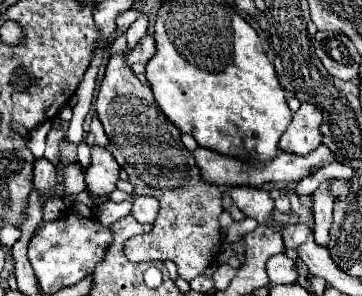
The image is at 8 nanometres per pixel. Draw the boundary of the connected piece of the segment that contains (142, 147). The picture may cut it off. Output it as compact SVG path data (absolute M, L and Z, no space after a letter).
M145 16L135 20L125 32L127 50L121 54L113 54L109 58L107 72L95 102L95 110L105 128L105 134L109 136L107 148L111 150L119 166L127 170L135 194L153 196L161 204L159 216L153 222L153 230L149 234L127 240L125 256L131 262L171 260L175 262L181 278L193 280L195 276L203 274L223 250L219 226L219 216L223 212L221 206L223 190L201 178L193 154L181 142L181 132L161 112L153 98L151 88L141 84L135 78L133 70L125 64L127 52L135 48L135 44L145 36L145 32L147 32Z

